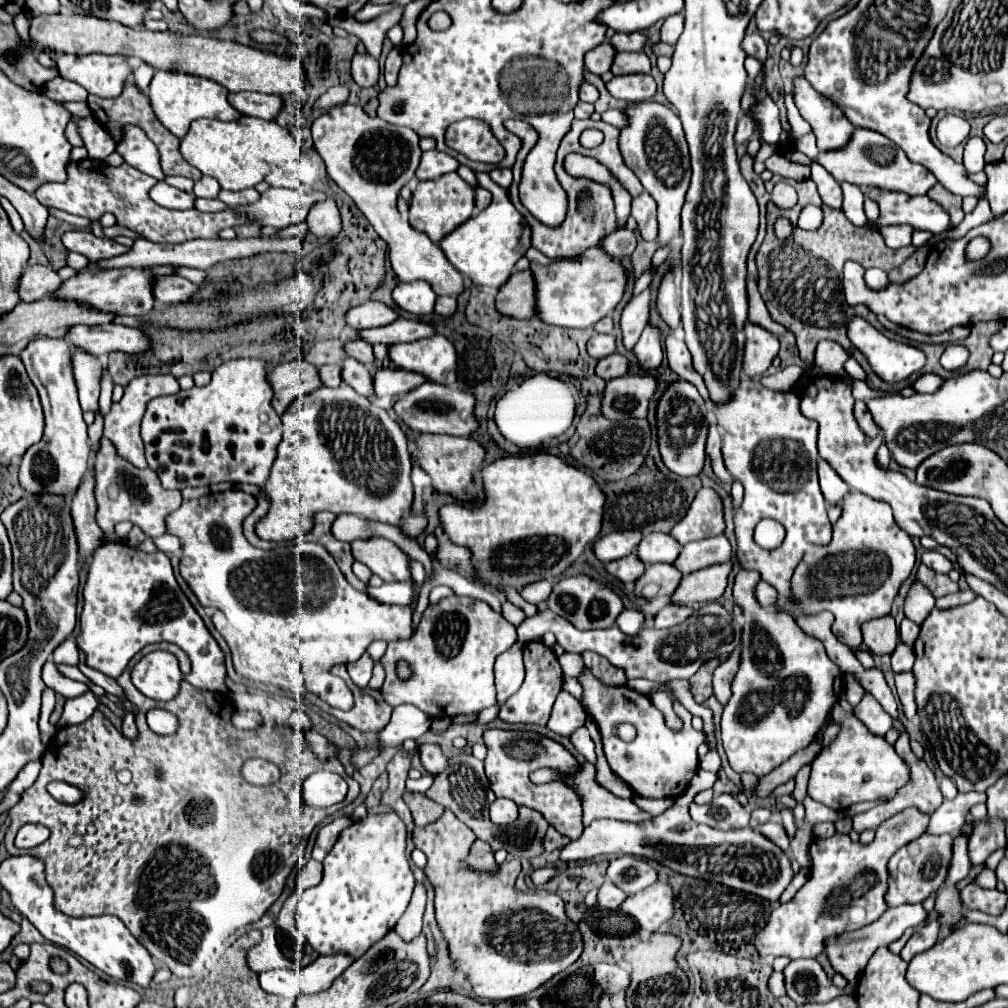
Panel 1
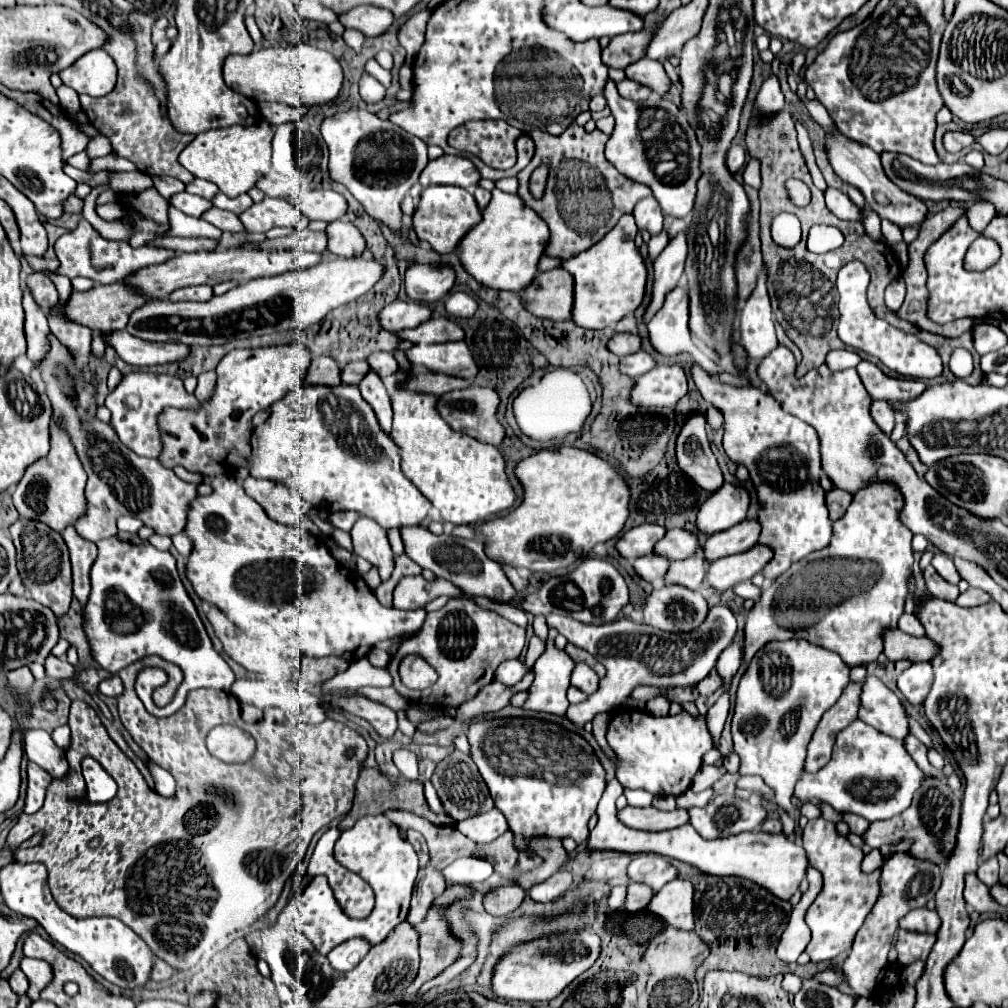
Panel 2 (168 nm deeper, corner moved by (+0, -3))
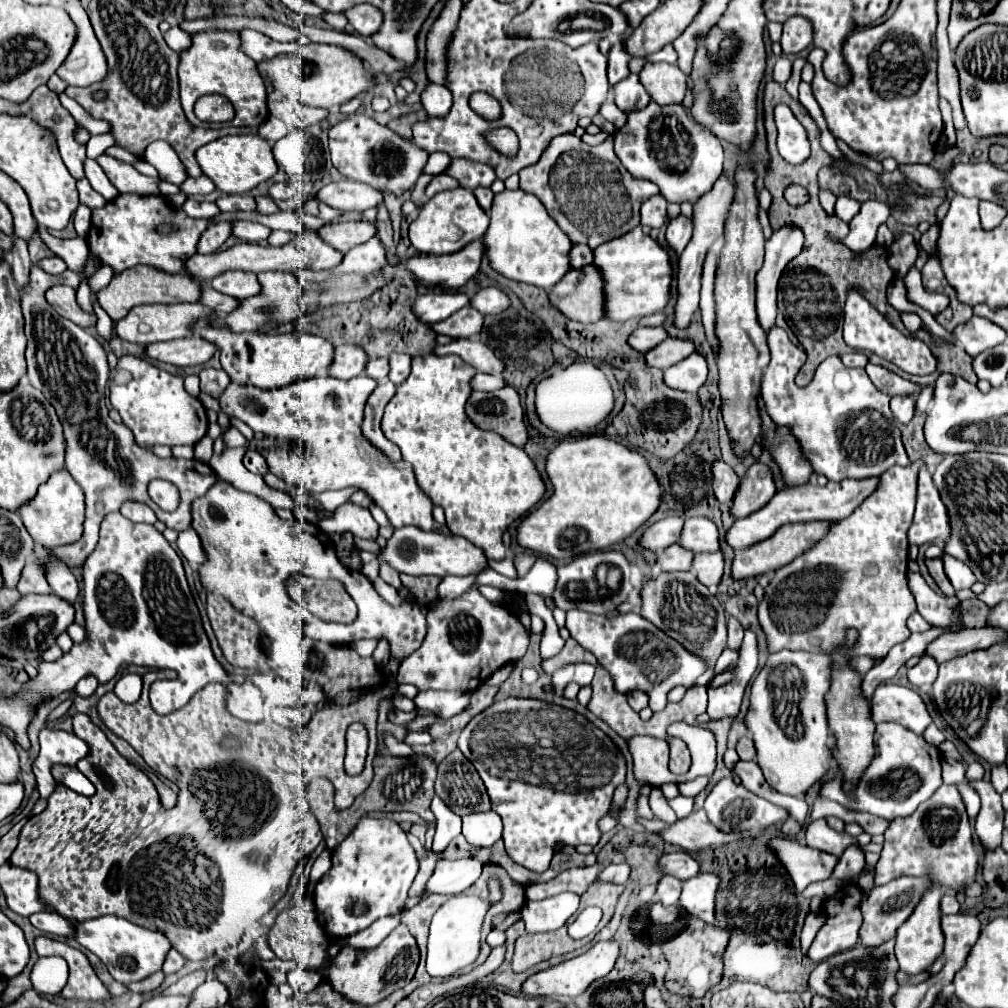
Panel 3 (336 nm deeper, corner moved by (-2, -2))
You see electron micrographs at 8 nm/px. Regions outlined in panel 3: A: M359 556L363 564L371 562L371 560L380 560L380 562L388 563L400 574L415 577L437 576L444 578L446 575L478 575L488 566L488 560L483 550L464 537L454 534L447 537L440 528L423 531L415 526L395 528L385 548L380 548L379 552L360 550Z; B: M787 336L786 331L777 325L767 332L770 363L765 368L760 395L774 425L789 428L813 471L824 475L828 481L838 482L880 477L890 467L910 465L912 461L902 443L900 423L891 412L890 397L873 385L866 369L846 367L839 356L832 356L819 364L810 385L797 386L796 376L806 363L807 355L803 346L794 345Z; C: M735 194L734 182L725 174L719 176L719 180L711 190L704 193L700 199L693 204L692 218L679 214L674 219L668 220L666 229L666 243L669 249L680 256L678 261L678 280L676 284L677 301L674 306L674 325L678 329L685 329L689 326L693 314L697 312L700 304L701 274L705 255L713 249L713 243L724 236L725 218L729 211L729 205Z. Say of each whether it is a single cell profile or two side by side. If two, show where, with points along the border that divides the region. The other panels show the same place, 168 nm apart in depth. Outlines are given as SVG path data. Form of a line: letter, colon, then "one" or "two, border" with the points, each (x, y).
A: one
B: one
C: two, border (692, 218), (691, 236), (679, 255)

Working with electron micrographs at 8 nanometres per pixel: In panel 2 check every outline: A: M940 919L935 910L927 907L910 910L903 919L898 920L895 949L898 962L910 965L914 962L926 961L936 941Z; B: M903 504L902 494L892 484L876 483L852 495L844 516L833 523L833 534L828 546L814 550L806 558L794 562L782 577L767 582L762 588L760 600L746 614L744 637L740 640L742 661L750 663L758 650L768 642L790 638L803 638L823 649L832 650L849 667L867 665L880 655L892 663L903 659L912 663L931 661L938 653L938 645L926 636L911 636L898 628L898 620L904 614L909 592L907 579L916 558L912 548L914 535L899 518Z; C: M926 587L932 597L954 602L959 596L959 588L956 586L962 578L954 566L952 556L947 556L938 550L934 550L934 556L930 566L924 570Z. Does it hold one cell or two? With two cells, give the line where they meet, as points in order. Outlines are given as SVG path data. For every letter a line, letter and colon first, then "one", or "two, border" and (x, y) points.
A: two, border (898, 929), (903, 928), (935, 934)
B: two, border (897, 627), (885, 628), (881, 632), (882, 654)
C: two, border (930, 564), (941, 577), (955, 585)

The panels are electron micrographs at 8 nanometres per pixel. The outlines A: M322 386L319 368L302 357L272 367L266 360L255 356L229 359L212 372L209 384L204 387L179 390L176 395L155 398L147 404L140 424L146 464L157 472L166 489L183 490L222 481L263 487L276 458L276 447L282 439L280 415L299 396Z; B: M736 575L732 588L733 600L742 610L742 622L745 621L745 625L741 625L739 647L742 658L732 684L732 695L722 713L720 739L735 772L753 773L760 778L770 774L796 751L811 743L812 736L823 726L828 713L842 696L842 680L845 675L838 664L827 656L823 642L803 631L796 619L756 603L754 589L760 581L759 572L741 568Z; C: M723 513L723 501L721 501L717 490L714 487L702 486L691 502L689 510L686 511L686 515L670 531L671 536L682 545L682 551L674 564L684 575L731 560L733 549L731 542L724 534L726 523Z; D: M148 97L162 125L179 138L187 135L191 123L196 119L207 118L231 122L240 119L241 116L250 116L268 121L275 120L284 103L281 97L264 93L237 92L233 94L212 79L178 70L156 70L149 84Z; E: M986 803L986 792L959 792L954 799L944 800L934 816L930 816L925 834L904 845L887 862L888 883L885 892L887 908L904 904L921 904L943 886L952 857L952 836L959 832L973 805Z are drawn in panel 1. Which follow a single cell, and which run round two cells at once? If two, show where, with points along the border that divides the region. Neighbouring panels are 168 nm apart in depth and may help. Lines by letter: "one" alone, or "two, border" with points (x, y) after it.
A: two, border (271, 367), (267, 374), (267, 379), (273, 391), (270, 405), (279, 415)
B: one
C: two, border (723, 534), (692, 540), (682, 546)
D: two, border (230, 93), (227, 96), (227, 100), (242, 115)
E: two, border (925, 834), (948, 833), (951, 836)

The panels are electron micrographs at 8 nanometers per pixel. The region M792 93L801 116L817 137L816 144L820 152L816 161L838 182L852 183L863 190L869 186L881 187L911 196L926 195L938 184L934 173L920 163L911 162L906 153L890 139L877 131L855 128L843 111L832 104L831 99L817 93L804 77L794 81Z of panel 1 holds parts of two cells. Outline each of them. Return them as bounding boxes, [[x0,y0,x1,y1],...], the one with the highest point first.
[[792,76,855,153],[816,128,938,196]]

